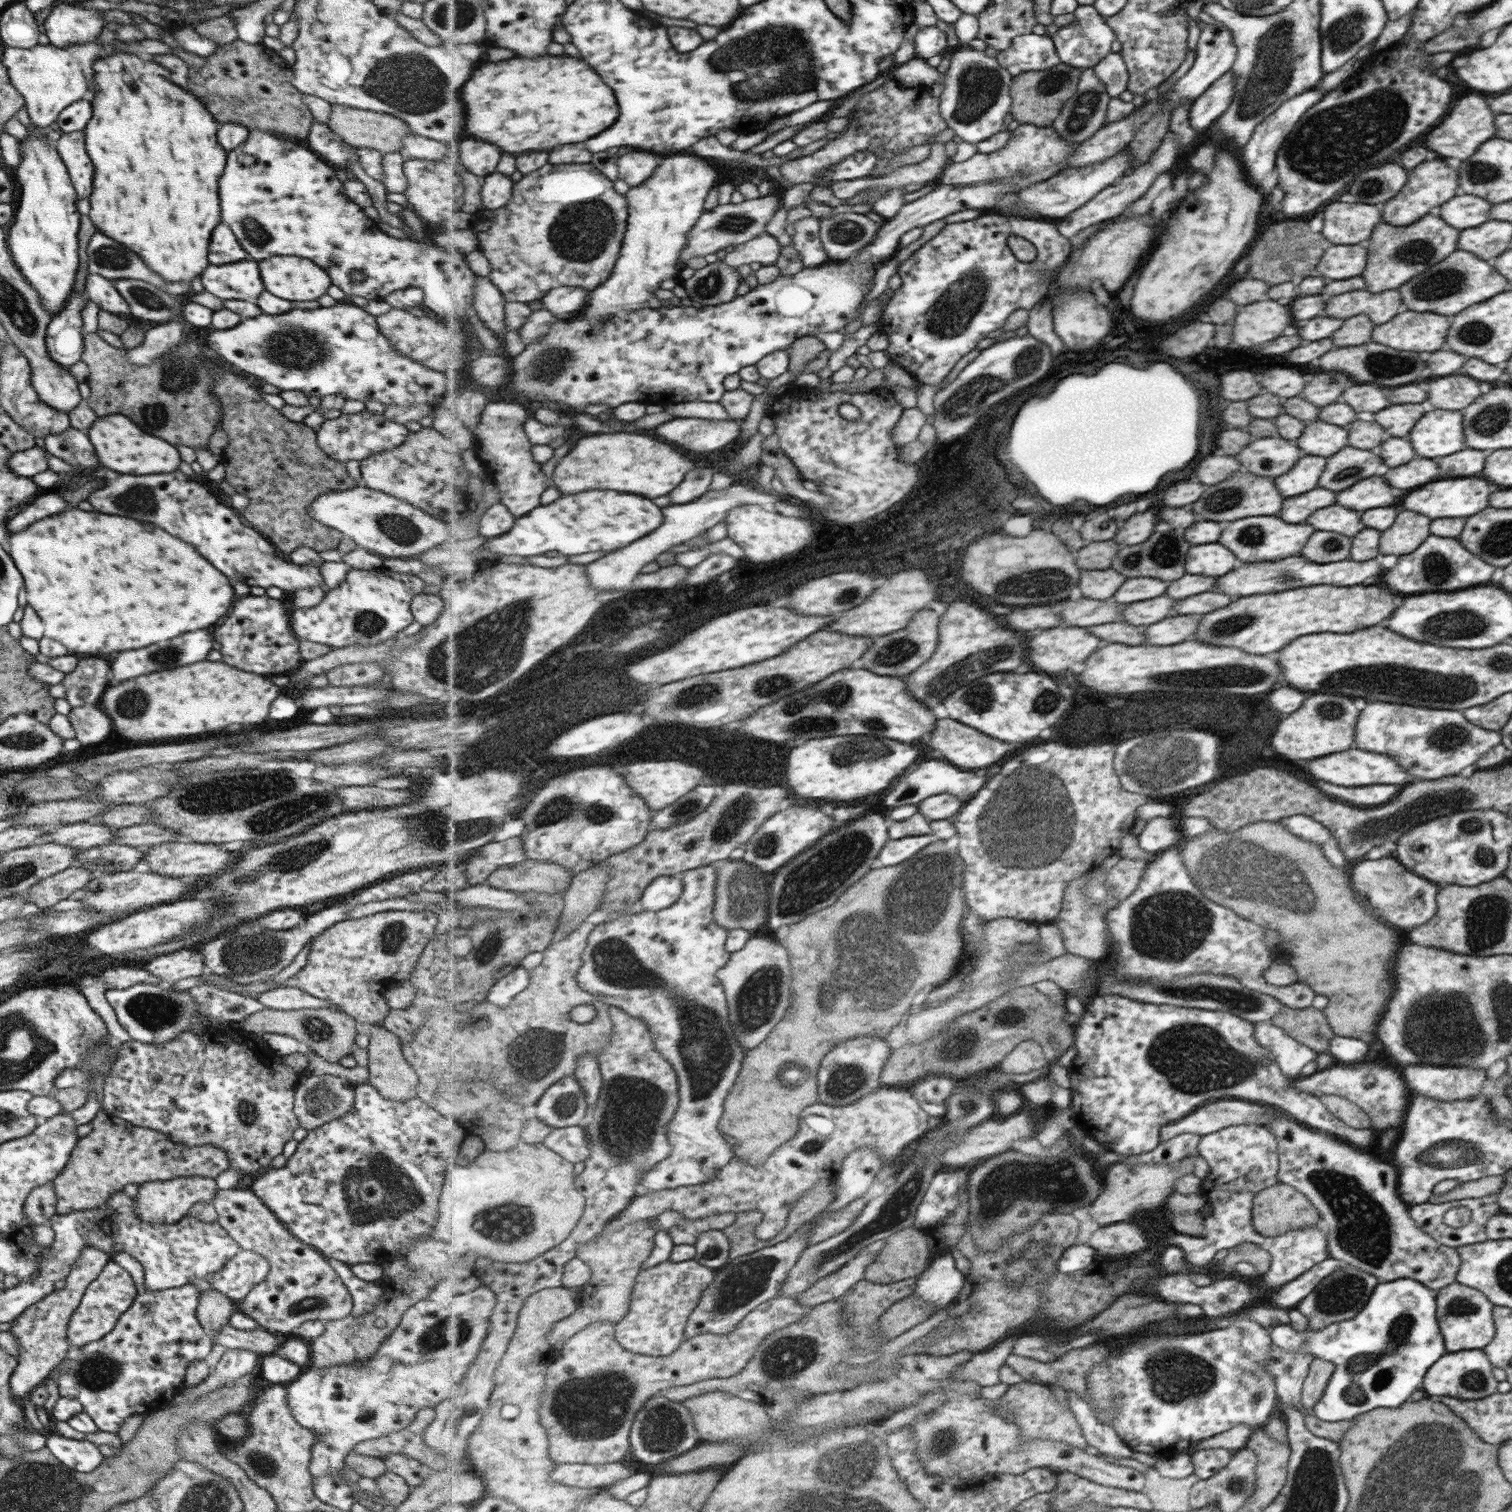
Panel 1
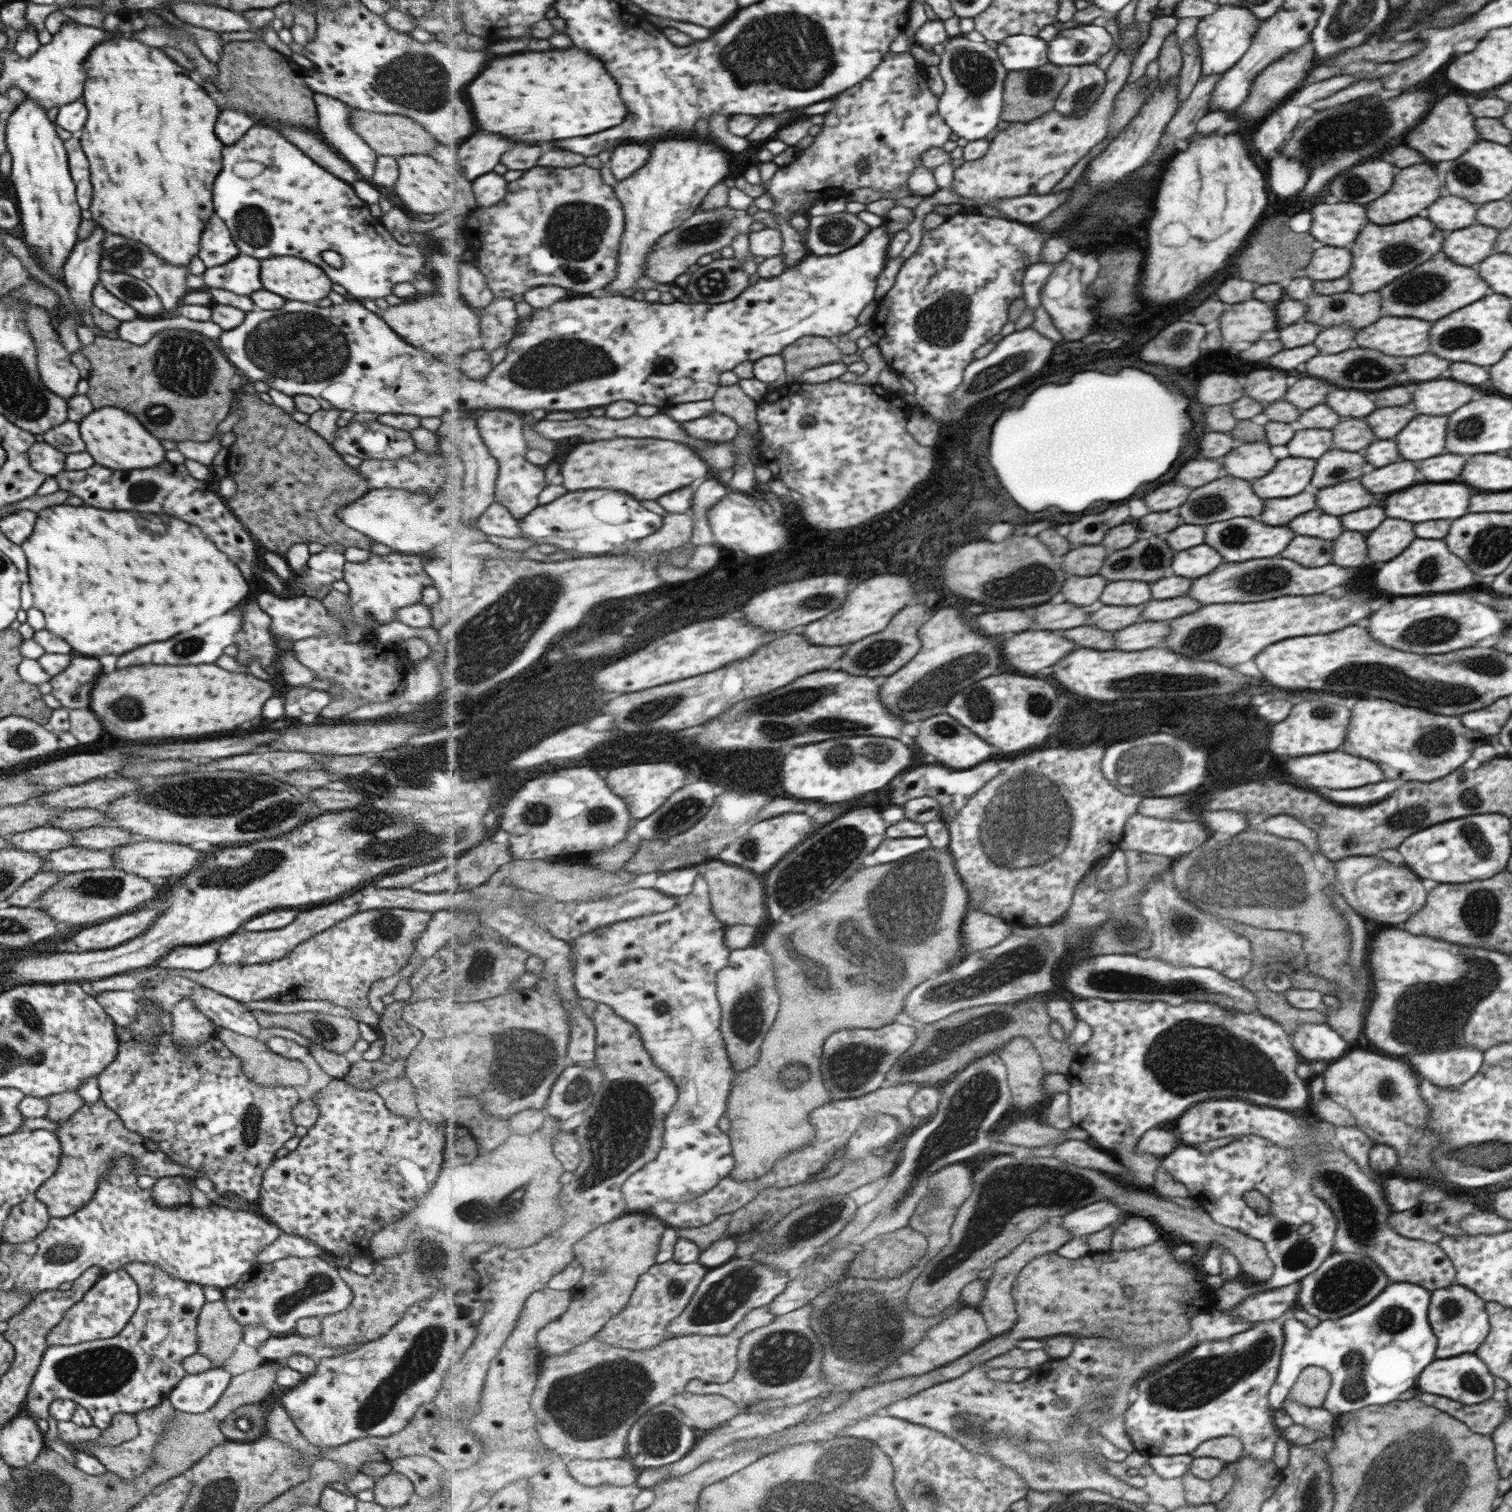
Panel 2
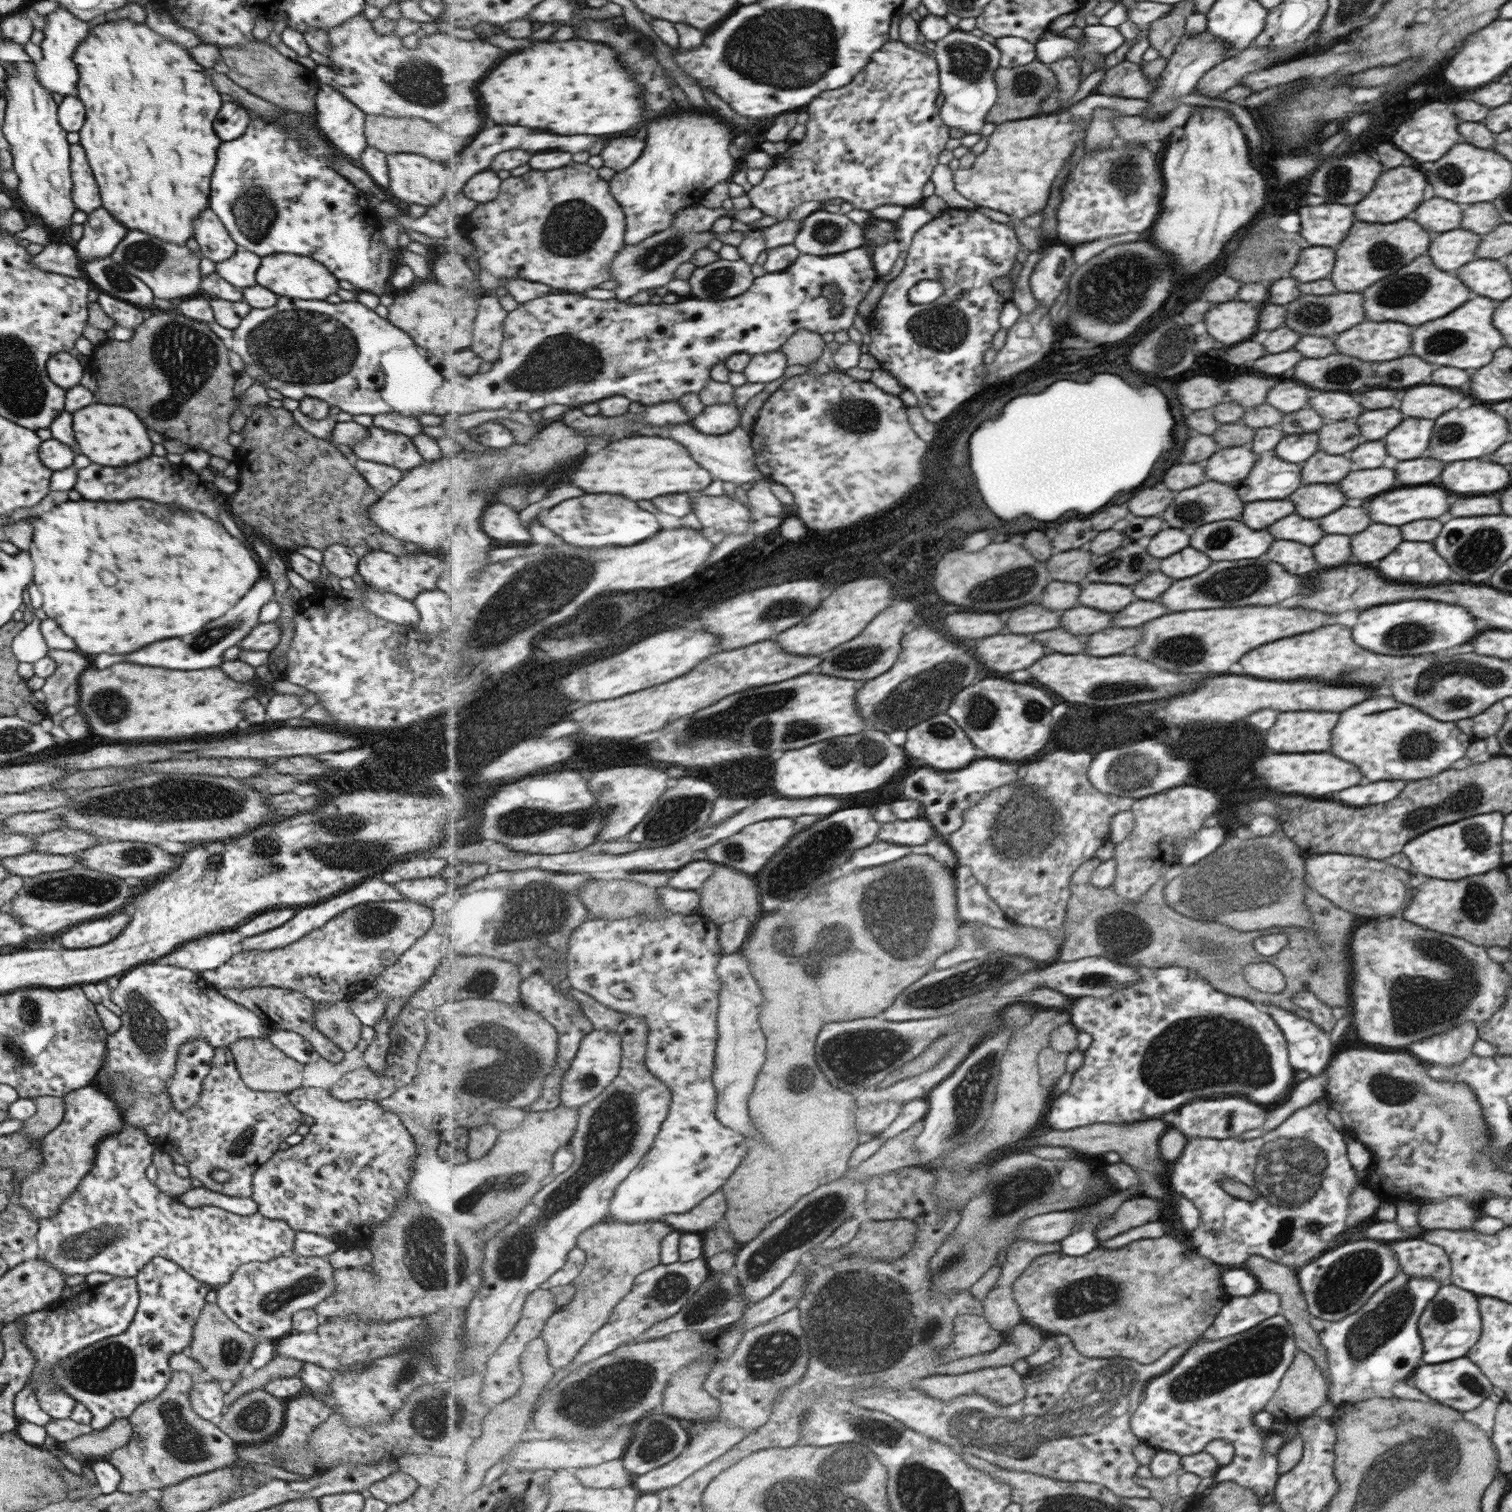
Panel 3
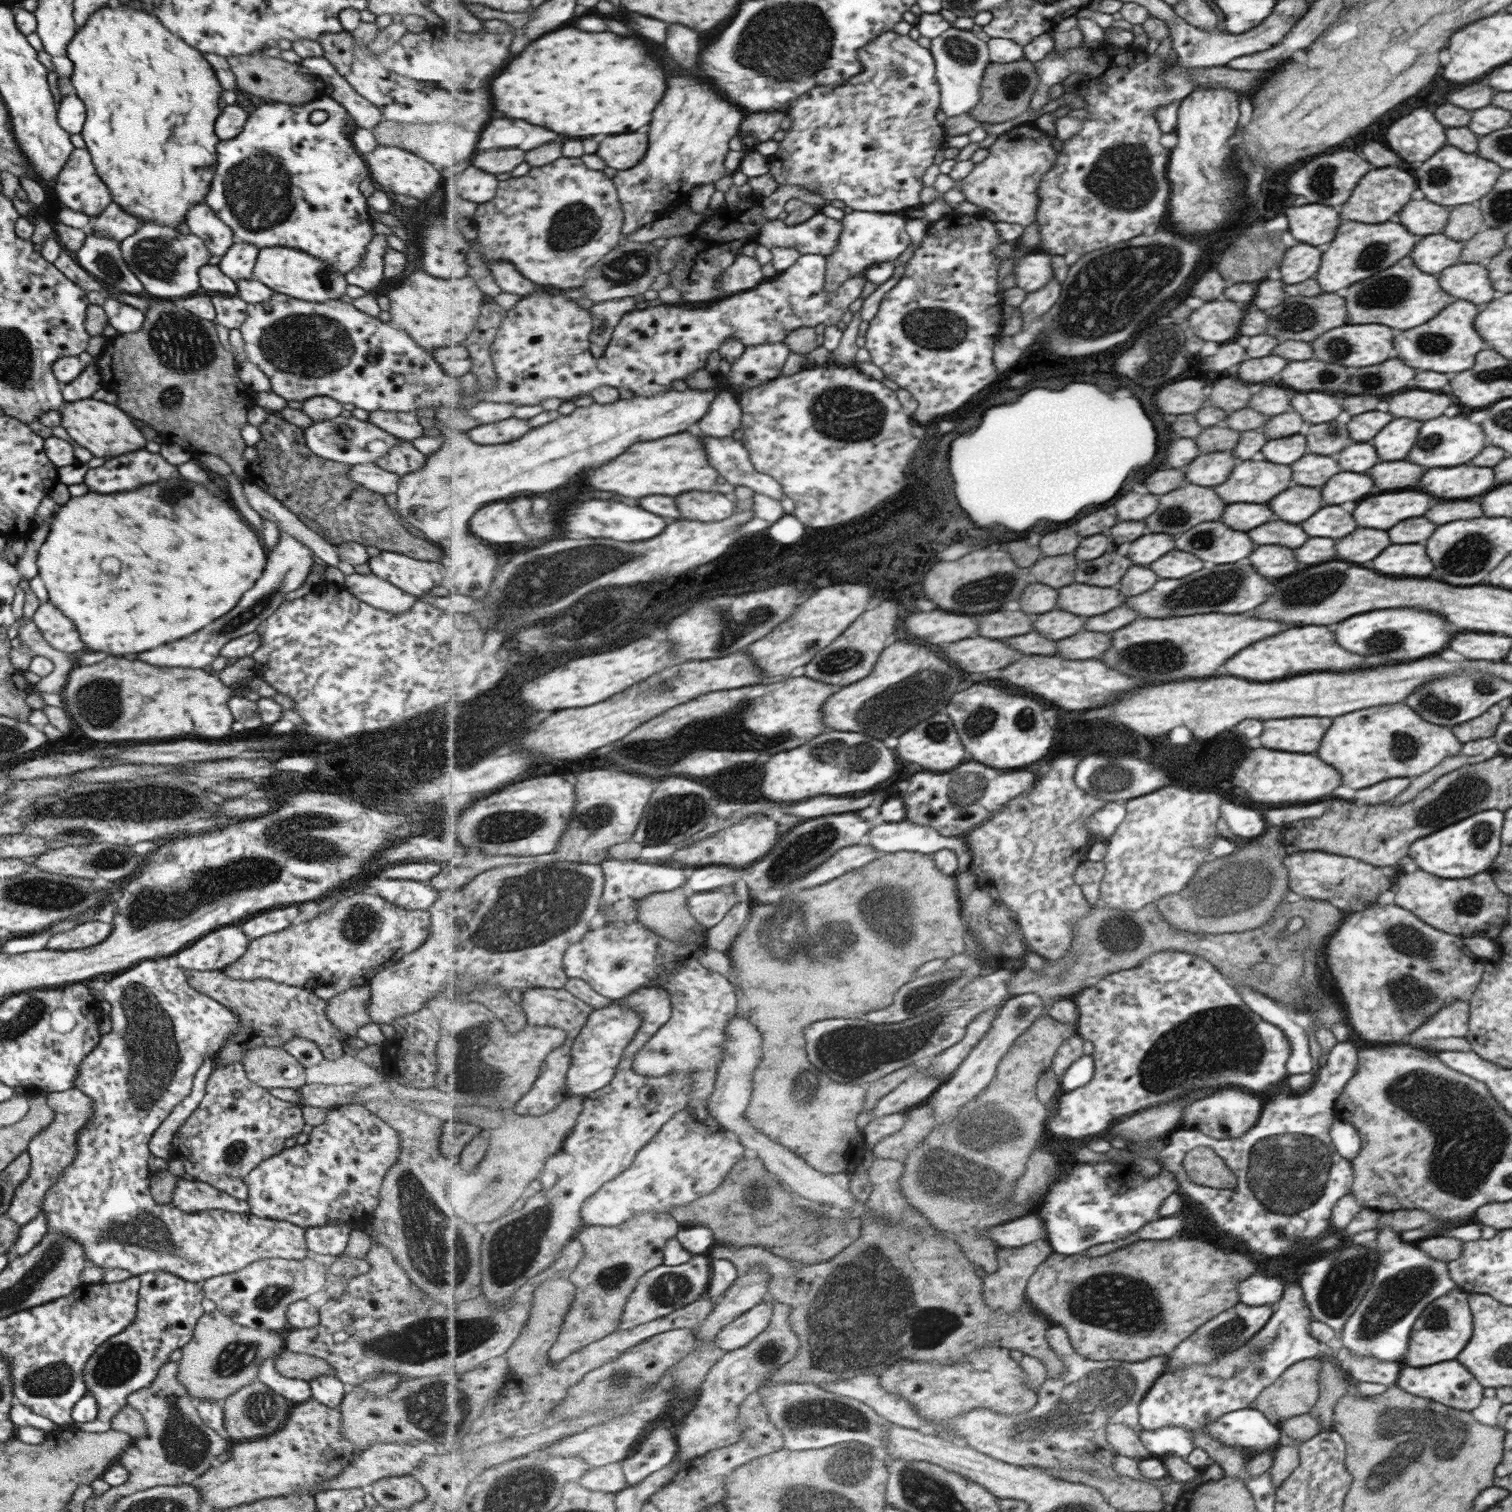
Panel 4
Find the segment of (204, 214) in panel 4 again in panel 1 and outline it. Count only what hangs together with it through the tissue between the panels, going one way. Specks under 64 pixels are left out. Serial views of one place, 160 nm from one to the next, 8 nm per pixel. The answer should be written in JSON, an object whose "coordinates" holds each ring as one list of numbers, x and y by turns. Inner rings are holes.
{"coordinates":[[217,224,213,228,213,234,209,240,209,252,206,257,208,264,215,266,249,258,248,254,239,248,235,236,226,224]]}

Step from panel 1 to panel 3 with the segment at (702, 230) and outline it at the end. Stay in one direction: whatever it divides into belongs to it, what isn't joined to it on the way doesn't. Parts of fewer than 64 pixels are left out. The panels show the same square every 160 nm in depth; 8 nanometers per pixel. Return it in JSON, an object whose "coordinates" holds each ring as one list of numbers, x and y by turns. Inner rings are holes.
{"coordinates":[[721,215,711,226,707,232,679,232,675,228,663,230,651,239,645,240,639,244,626,244,623,247,611,265,612,280,618,284,614,289,615,297,619,300,626,301,631,296,643,292,643,290,651,290,651,288,659,288,665,286,673,280,675,270,683,264,689,262,691,256,701,250,707,248,713,240,716,240,717,234,725,234,731,231,733,226,733,218,727,215]]}

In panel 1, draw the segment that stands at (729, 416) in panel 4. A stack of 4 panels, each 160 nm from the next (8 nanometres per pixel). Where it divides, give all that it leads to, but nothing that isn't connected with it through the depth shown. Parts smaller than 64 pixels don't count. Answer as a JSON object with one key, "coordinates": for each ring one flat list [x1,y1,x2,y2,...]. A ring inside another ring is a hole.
{"coordinates":[[677,418,657,428,667,440,679,442,693,452,715,452,740,436,741,423,728,420]]}

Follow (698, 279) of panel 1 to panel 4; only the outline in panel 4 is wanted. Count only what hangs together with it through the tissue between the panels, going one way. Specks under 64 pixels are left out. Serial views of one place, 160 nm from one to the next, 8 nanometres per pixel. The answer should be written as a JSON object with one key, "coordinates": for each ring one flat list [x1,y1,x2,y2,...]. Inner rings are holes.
{"coordinates":[[741,255,722,274,723,292,725,296,730,297,738,292,747,291,751,288,759,286,767,278,763,277,761,264,755,257]]}

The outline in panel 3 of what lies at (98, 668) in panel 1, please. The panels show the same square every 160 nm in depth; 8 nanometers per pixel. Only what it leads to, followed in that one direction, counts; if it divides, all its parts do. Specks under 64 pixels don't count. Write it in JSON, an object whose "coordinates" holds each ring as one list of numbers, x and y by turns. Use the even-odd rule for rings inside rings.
{"coordinates":[[48,649,46,656,55,663,55,670,45,678,40,690,45,696,45,711,53,718,64,706,75,706,79,696,79,674,89,662,71,650]]}

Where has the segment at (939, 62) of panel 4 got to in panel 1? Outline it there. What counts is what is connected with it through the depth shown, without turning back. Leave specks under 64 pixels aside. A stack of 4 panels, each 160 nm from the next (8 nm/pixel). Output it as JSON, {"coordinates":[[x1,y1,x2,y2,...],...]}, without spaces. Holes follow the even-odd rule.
{"coordinates":[[960,44,950,55,951,64,942,80,944,89,940,96,941,112,957,136,976,145,1006,130,1003,127,1005,116,1011,113,1014,103,1010,95,1013,76,1003,68,997,56,989,57,984,51,974,50,969,45]]}

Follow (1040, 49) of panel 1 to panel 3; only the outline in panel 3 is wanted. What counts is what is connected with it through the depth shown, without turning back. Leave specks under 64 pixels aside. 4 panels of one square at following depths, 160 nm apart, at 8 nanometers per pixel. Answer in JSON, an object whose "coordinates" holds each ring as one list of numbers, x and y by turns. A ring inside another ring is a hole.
{"coordinates":[[1005,36,996,39,995,44,1002,52,1000,66,1003,68,1025,66,1025,64,1038,60,1035,44,1025,40,1025,38]]}

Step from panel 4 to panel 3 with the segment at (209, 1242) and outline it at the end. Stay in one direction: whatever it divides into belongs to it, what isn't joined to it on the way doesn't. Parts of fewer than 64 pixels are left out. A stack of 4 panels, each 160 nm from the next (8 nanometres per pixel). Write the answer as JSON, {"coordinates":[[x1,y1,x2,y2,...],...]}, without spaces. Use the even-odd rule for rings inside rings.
{"coordinates":[[155,963,139,964,118,977,118,984,109,990,108,999,119,1007,120,1026,117,1031,109,1033,105,1039,102,1063,93,1077,91,1086,99,1088,113,1100,127,1102,128,1106,140,1096,147,1100,166,1091,175,1065,178,1062,178,1047,192,1038,202,1038,209,1046,225,1048,238,1038,265,1038,263,1025,258,1016,232,1000,221,996,215,987,209,984,200,973,177,968,175,965],[123,1123,117,1134,101,1138,95,1146,95,1160,87,1174,79,1180,75,1192,59,1204,53,1216,38,1220,37,1258,67,1276,101,1272,127,1278,134,1277,151,1258,160,1257,214,1289,225,1284,231,1273,247,1262,268,1262,290,1254,295,1231,282,1220,271,1220,257,1212,239,1216,217,1207,187,1208,175,1198,162,1194,145,1177,145,1169,151,1164,154,1152,152,1140,143,1134,143,1129,129,1124]]}

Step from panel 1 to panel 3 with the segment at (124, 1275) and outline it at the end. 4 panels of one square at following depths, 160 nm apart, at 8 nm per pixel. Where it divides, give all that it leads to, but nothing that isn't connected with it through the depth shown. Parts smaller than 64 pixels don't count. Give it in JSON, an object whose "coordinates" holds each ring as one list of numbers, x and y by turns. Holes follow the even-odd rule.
{"coordinates":[[113,1277,105,1284,90,1285,79,1294,62,1302,57,1300,44,1309,28,1312,16,1320,22,1324,22,1341,34,1358,28,1382,39,1409,53,1420,67,1418,76,1404,52,1377,52,1368,74,1352,101,1339,121,1334,134,1318,138,1305,138,1290,134,1277]]}

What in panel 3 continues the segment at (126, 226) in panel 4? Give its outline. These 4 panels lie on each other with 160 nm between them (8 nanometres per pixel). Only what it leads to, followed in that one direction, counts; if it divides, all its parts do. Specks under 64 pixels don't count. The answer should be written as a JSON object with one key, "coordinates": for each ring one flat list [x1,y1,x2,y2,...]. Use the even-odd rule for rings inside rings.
{"coordinates":[[103,208,88,213,82,223,82,236,73,246,80,266,89,259,110,255,127,232,125,226]]}

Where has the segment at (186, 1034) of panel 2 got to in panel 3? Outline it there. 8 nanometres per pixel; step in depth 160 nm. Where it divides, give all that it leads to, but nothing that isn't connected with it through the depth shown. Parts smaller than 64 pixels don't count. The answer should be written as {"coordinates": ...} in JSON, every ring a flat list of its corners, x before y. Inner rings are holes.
{"coordinates":[[192,1038,178,1047,175,1074,166,1088,172,1107,183,1112,198,1102,202,1080,209,1072,214,1048,202,1038]]}

